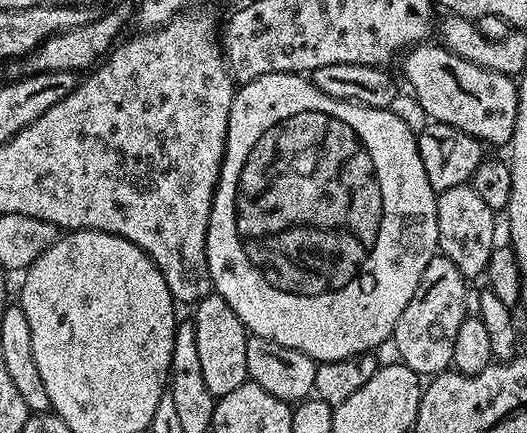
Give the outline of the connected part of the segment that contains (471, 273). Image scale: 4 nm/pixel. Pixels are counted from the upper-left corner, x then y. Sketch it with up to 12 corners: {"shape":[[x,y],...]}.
{"shape":[[470,184],[439,191],[439,253],[487,271],[497,215]]}

